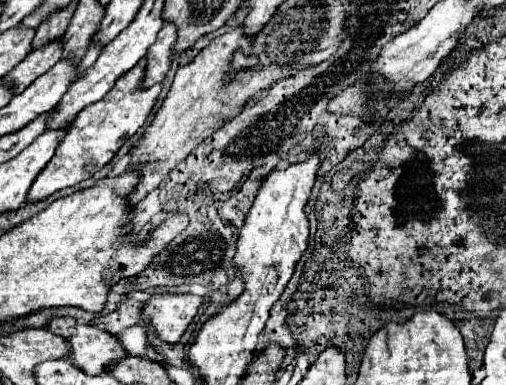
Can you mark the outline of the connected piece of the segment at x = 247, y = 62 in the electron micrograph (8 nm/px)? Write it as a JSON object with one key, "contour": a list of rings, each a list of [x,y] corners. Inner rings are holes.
{"contour":[[[238,50],[236,54],[234,54],[234,62],[232,62],[232,66],[230,66],[230,74],[234,74],[236,70],[242,70],[242,68],[252,68],[252,66],[256,66],[258,64],[258,58],[256,56],[242,56],[242,52]]]}

